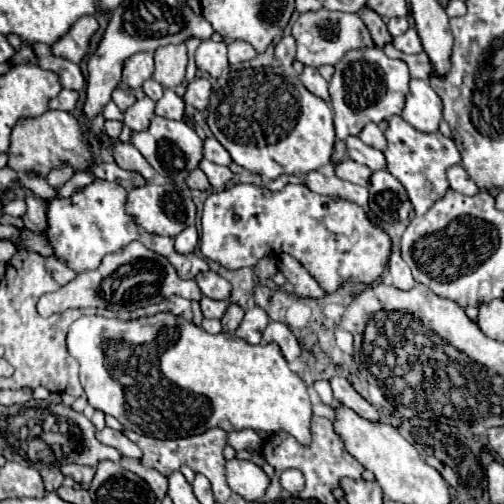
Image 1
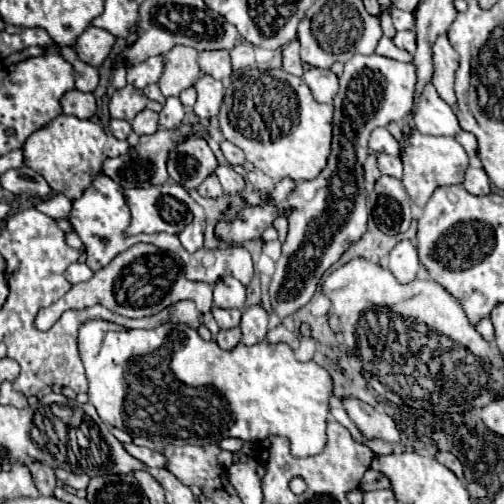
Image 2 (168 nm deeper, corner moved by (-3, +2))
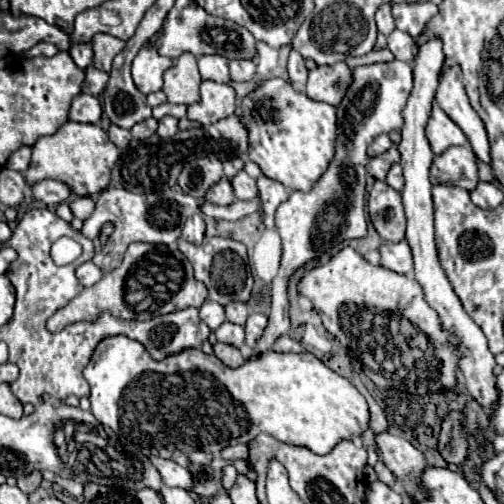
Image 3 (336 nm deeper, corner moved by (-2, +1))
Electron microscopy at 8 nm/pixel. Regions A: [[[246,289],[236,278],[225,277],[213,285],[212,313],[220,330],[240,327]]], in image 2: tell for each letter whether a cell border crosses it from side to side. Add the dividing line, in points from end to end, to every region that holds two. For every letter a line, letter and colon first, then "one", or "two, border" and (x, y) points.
A: two, border (214, 307), (221, 307), (223, 309), (235, 308), (241, 311)

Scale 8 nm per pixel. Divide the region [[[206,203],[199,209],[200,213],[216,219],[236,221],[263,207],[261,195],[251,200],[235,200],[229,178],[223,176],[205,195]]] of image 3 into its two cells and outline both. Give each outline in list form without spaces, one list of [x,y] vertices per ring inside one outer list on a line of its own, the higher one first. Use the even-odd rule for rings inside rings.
[[[223,176],[213,187],[210,187],[205,195],[206,202],[219,206],[230,205],[234,200],[233,188],[226,176]]]
[[[261,195],[251,200],[234,200],[230,205],[219,206],[206,202],[200,209],[200,213],[216,219],[236,221],[254,212],[260,212],[263,207]]]

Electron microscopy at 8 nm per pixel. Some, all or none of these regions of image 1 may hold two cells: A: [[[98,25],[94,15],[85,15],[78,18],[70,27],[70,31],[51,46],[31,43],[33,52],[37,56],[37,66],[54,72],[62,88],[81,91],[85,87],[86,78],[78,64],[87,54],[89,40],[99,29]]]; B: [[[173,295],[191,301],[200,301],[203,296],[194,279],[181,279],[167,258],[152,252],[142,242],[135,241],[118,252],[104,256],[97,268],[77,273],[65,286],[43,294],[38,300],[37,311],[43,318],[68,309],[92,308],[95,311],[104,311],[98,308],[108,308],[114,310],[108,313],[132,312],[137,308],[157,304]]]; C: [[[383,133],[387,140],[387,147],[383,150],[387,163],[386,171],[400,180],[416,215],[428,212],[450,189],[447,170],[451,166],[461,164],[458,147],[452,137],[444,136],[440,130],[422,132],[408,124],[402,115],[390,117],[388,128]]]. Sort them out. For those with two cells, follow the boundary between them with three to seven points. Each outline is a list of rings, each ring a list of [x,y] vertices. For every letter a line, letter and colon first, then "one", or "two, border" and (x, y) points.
A: two, border (51, 46), (50, 50), (54, 55), (65, 57), (77, 65)
B: one
C: one

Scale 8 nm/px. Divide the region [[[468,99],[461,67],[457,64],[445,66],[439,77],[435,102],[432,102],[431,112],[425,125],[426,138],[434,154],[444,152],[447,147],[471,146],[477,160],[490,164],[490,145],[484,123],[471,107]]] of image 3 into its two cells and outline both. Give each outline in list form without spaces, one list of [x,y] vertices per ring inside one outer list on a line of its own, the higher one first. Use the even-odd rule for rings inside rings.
[[[457,64],[445,66],[439,77],[435,102],[466,134],[477,160],[490,164],[490,145],[484,123],[468,99],[461,67]]]
[[[432,102],[431,112],[425,125],[425,135],[434,154],[447,147],[469,146],[469,139],[462,129],[442,111],[438,102]]]

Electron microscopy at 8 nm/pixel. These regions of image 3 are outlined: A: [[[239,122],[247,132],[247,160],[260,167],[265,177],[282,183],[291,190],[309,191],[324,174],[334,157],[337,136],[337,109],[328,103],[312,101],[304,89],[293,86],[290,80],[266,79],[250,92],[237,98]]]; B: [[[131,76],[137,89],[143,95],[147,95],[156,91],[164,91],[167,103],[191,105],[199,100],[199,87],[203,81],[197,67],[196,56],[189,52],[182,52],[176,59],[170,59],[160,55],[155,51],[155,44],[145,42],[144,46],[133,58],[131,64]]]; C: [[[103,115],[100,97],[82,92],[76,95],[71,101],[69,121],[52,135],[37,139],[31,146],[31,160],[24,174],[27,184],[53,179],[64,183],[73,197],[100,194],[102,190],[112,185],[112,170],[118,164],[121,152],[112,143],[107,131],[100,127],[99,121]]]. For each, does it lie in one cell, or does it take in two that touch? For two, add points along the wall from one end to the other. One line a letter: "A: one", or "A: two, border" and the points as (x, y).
A: one
B: two, border (173, 60), (173, 63), (162, 75), (161, 90)
C: two, border (69, 120), (84, 122), (98, 124)

